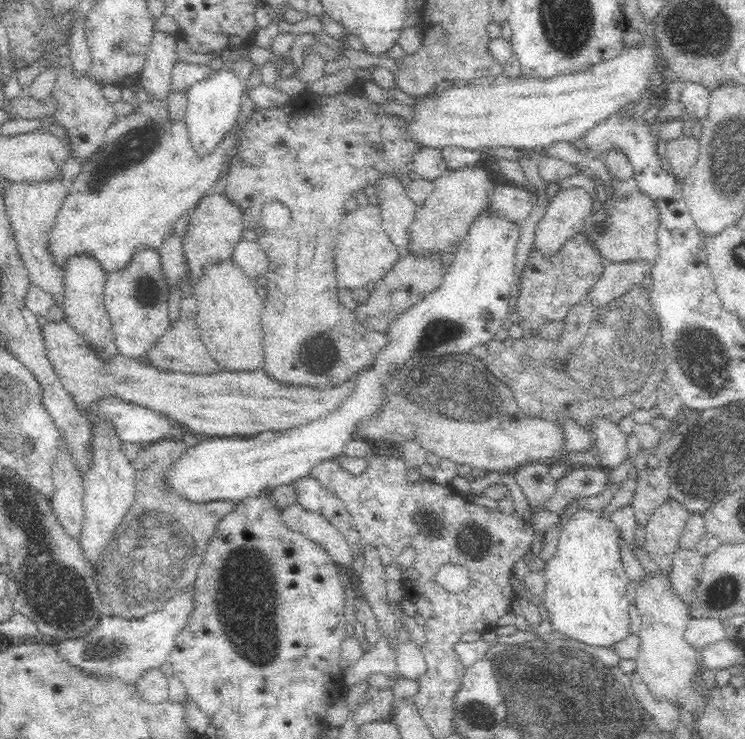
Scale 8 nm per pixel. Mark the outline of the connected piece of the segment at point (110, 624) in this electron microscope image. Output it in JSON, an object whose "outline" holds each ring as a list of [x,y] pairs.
{"outline":[[[193,581],[166,601],[160,610],[145,614],[140,619],[124,620],[102,616],[92,626],[92,630],[88,630],[88,634],[82,632],[82,636],[68,636],[59,640],[59,651],[72,664],[78,664],[86,670],[98,674],[114,674],[118,678],[124,678],[126,682],[134,682],[144,670],[162,669],[168,664],[167,660],[174,648],[176,637],[185,628],[195,604],[196,583]]]}

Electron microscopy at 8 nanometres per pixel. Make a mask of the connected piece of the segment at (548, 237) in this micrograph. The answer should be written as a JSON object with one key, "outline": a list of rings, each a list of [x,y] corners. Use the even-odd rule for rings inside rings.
{"outline":[[[578,186],[560,189],[558,194],[549,200],[546,213],[535,228],[535,244],[546,254],[556,252],[568,236],[572,236],[574,232],[583,228],[585,218],[594,212],[594,196],[588,190]]]}

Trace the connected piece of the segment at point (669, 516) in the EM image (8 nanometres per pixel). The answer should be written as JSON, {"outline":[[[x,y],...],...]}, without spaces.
{"outline":[[[674,498],[661,504],[645,524],[645,550],[660,567],[664,575],[670,575],[673,552],[686,524],[687,510]]]}

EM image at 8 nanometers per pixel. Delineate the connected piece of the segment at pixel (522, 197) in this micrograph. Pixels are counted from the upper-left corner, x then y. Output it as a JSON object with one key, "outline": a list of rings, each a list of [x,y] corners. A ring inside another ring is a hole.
{"outline":[[[516,184],[500,185],[489,194],[491,206],[503,212],[510,220],[519,222],[527,218],[534,208],[538,195],[534,188]]]}

